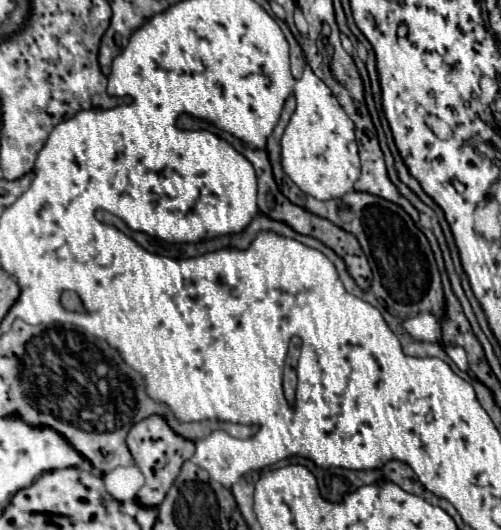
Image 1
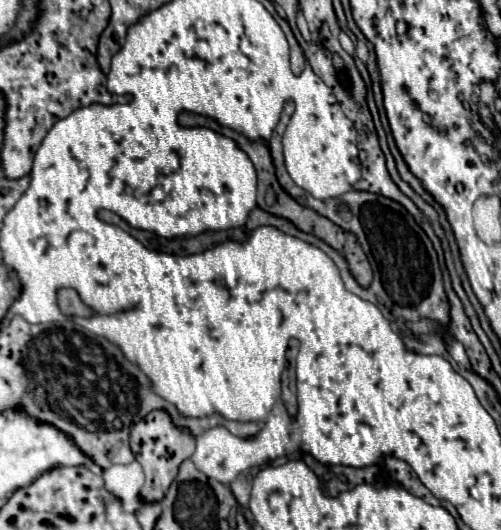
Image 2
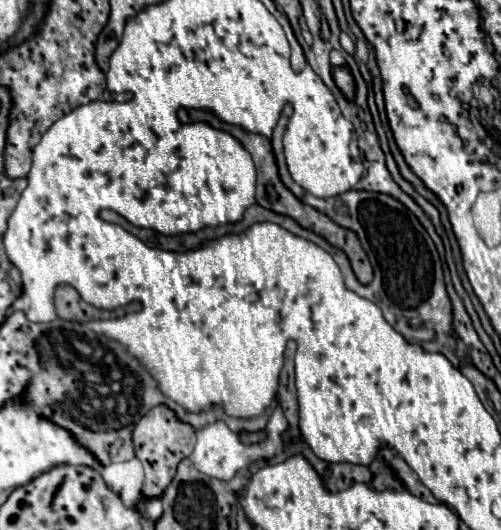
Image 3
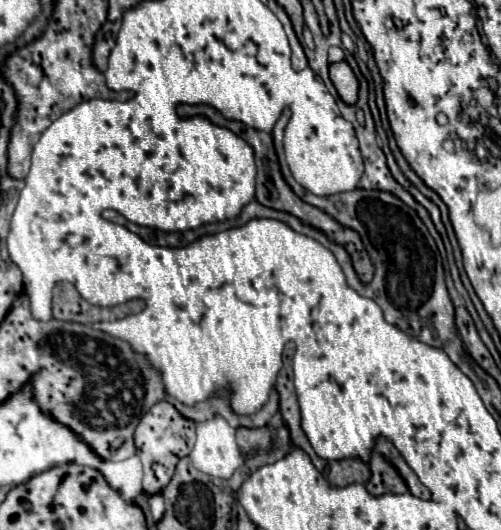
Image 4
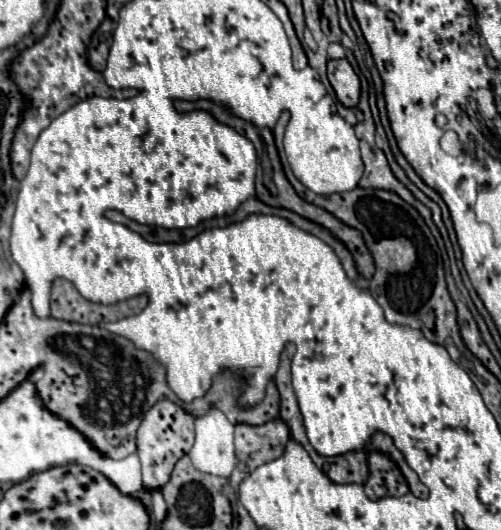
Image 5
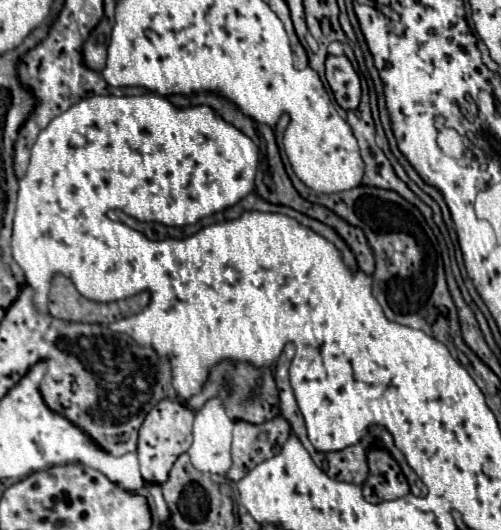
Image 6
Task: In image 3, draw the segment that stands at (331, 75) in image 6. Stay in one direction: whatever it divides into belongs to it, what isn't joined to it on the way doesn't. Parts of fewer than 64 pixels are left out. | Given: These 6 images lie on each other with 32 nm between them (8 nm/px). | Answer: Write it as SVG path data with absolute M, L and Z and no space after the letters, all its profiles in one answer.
M334 68L334 80L348 100L354 100L354 80L348 68Z

